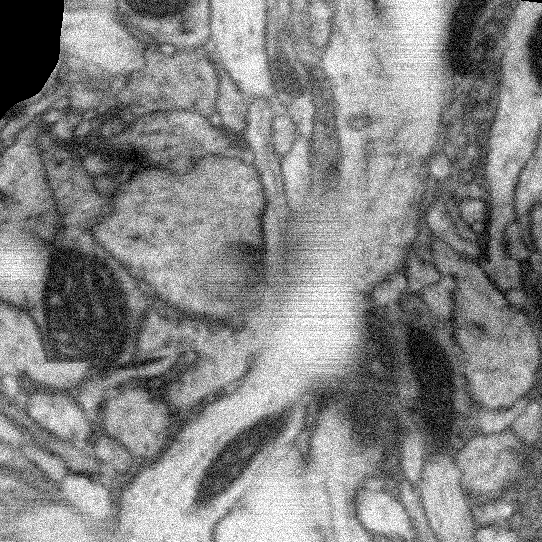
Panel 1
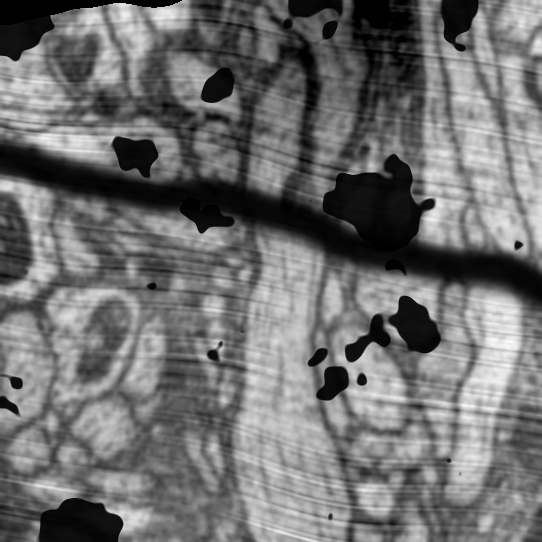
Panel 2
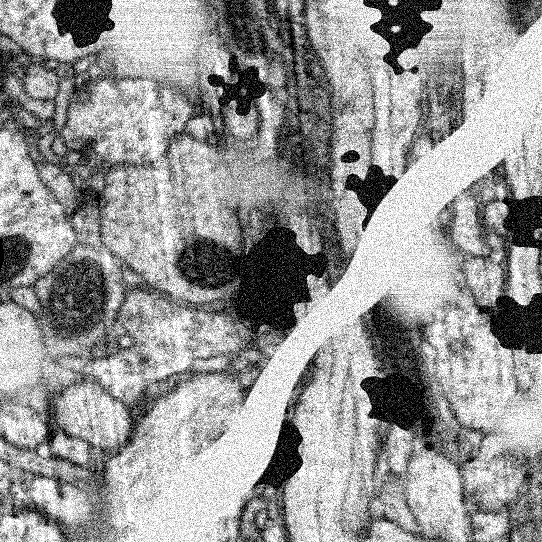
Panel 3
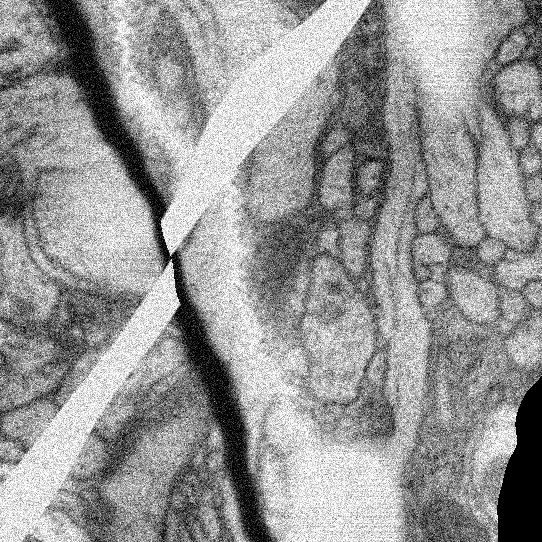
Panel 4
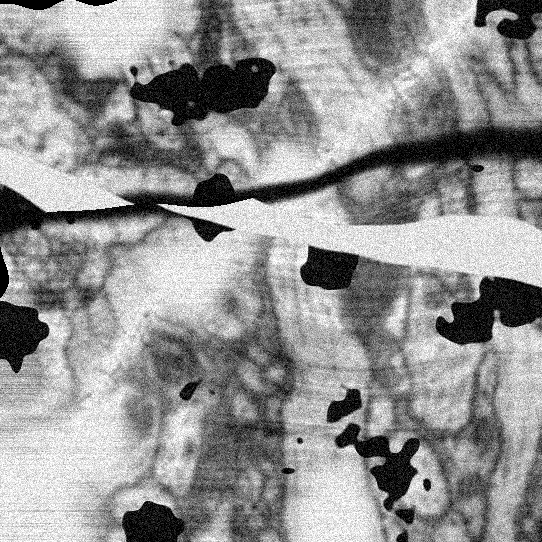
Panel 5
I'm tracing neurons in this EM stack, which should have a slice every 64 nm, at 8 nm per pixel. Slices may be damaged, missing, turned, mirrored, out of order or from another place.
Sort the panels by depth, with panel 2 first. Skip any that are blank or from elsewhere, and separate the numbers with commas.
2, 5, 4, 3, 1

